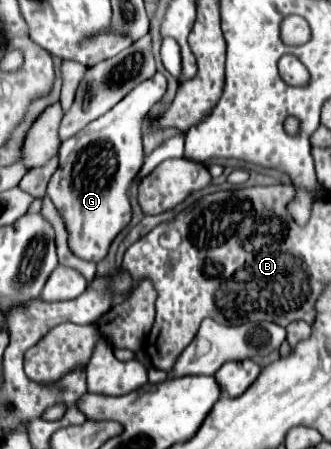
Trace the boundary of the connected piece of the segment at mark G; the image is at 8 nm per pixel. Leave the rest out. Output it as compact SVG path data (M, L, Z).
M156 72L150 80L140 82L136 90L130 90L112 110L62 142L58 168L48 182L46 194L64 220L68 248L74 256L88 262L100 262L108 254L118 232L128 226L132 218L128 190L144 162L140 126L152 106L166 94L166 86L166 76Z

